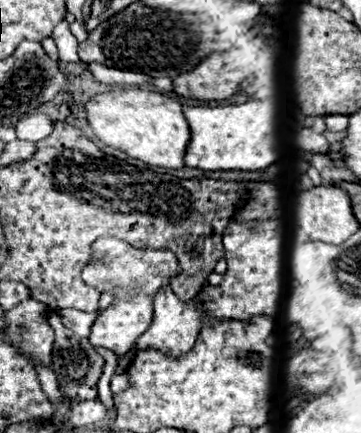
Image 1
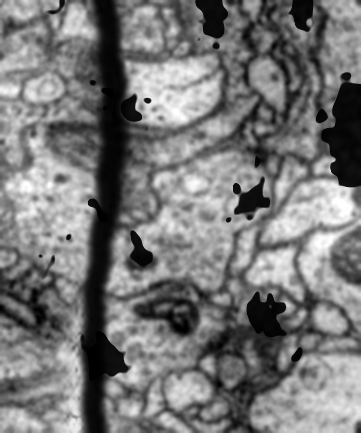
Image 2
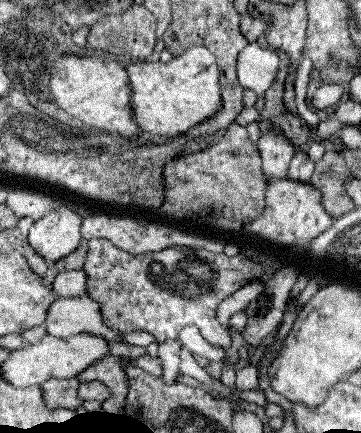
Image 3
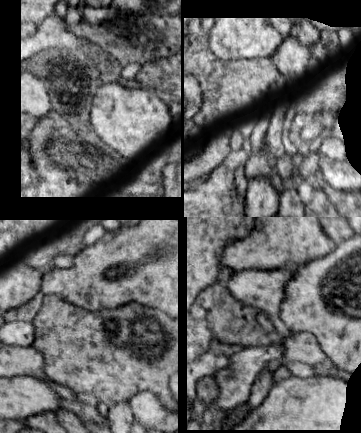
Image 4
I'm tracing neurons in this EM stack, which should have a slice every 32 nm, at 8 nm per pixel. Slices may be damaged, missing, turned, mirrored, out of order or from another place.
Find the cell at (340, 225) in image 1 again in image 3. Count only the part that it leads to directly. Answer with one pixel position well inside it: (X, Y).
(292, 212)

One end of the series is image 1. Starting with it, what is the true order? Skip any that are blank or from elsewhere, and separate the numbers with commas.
1, 2, 4, 3

